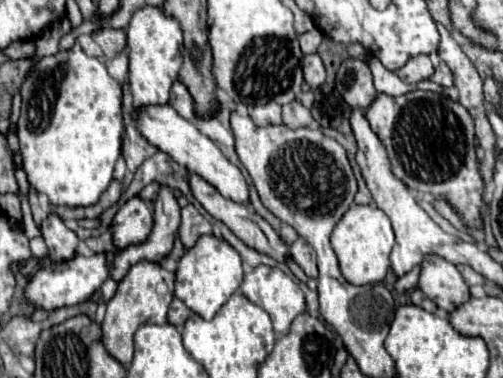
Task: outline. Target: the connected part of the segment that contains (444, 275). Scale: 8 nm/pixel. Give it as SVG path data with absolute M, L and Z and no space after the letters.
M426 255L422 261L418 287L426 297L430 297L440 309L448 313L470 299L468 285L462 279L458 267L440 255Z

